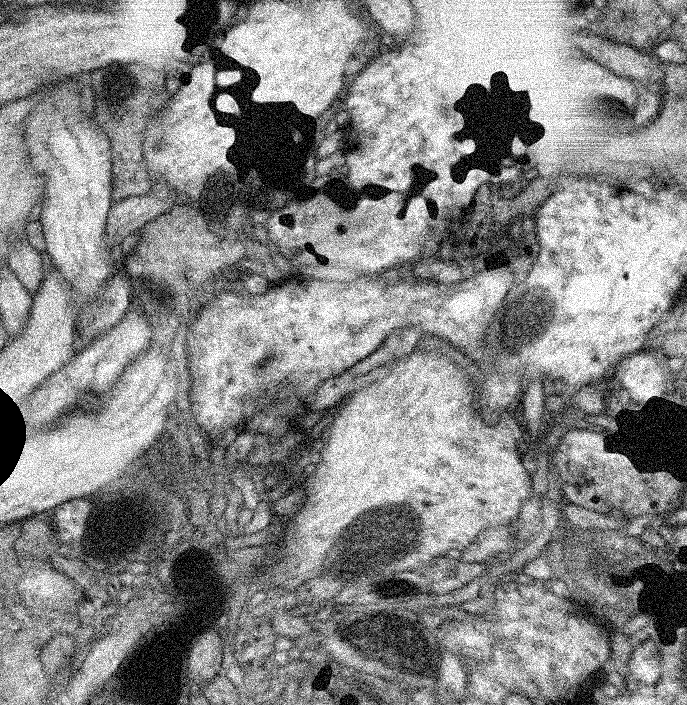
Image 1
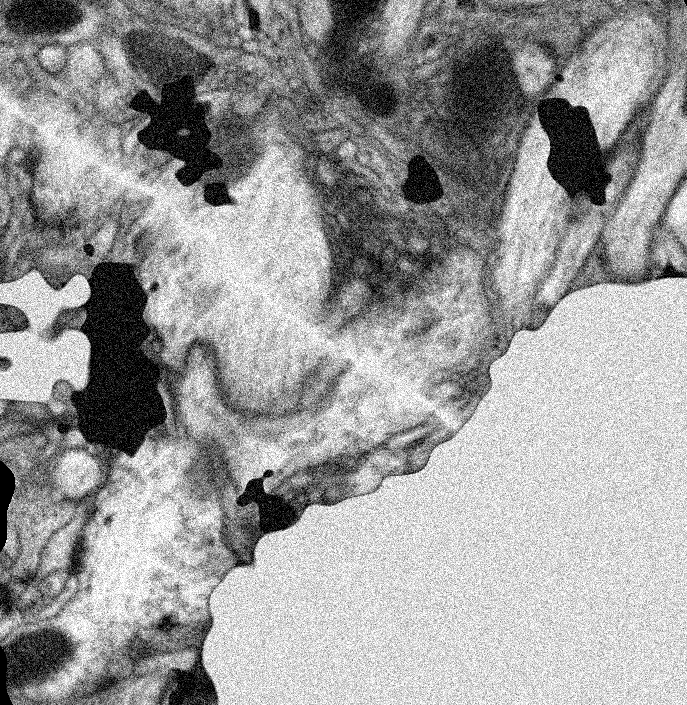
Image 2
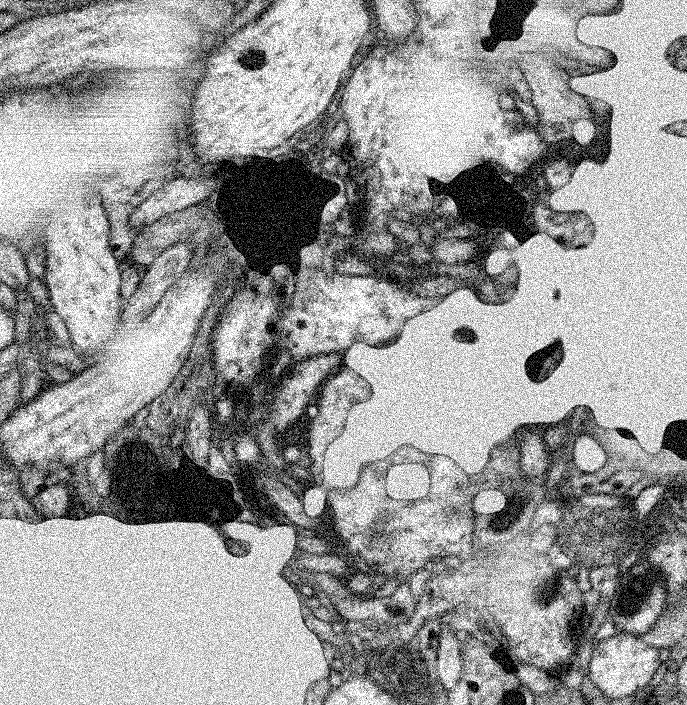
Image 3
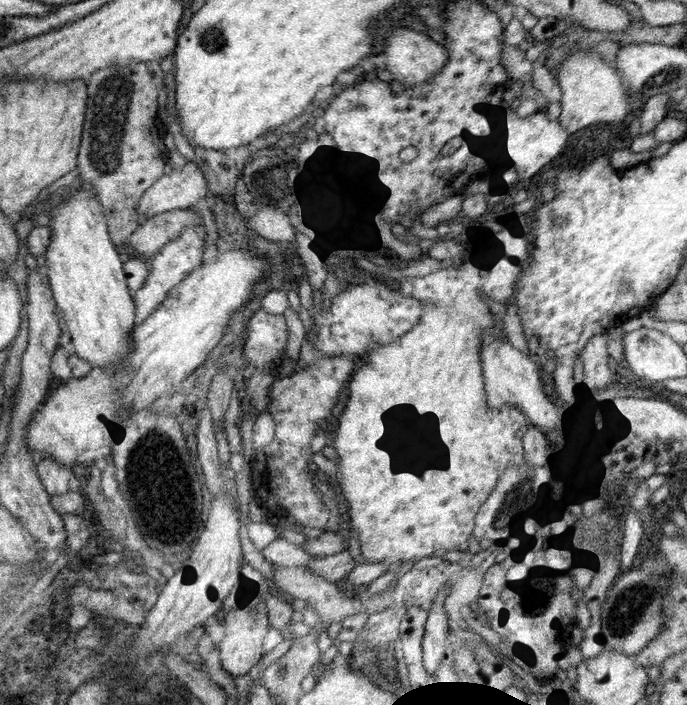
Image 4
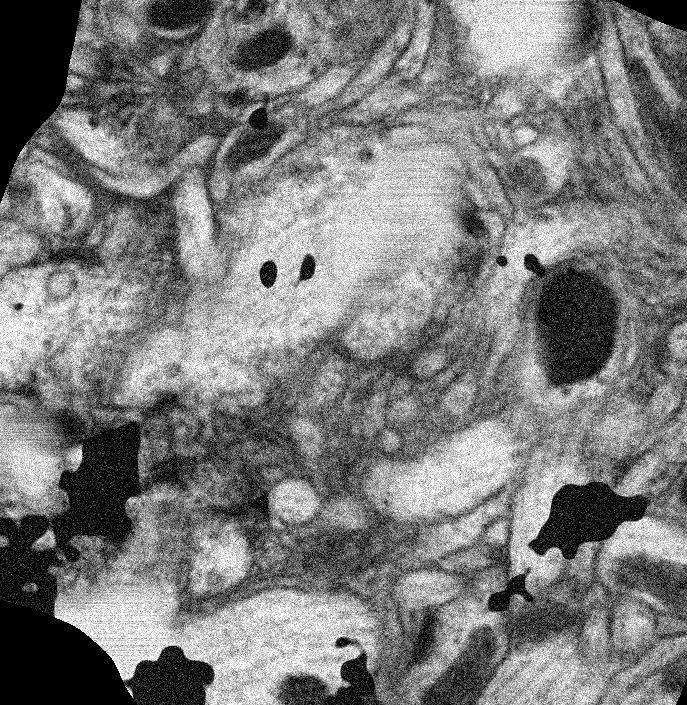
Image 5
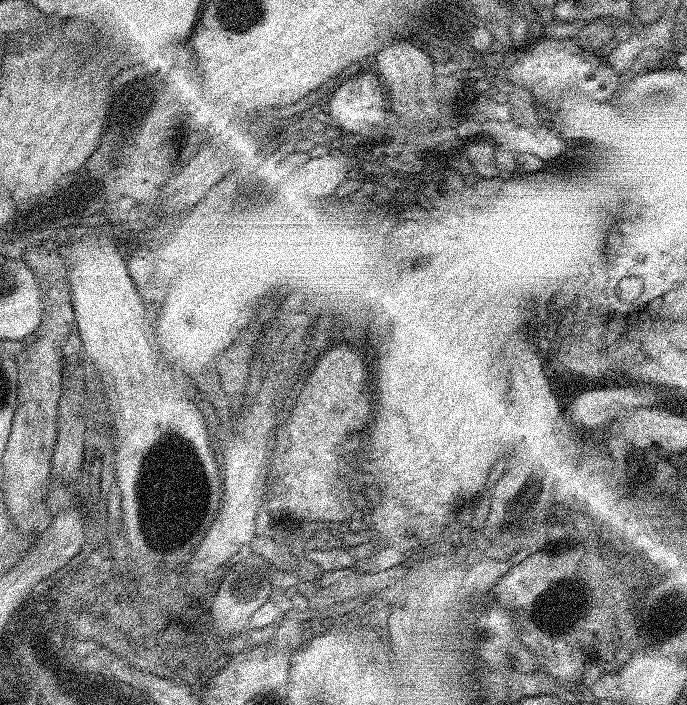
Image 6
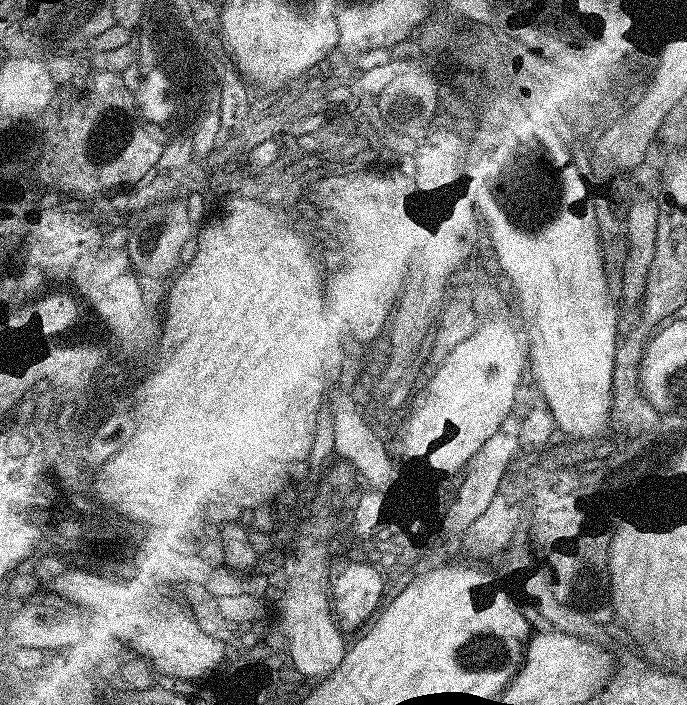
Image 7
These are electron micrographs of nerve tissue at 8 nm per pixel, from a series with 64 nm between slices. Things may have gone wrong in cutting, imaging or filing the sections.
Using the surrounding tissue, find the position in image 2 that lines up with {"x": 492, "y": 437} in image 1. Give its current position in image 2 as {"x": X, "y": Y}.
{"x": 185, "y": 333}

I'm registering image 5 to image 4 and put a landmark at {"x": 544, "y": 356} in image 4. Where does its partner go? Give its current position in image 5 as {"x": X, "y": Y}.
{"x": 165, "y": 257}

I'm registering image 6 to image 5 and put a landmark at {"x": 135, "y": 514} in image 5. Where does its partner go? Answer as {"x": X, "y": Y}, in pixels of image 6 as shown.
{"x": 460, "y": 120}

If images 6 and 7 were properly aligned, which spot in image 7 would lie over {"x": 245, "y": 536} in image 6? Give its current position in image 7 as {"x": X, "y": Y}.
{"x": 422, "y": 152}

